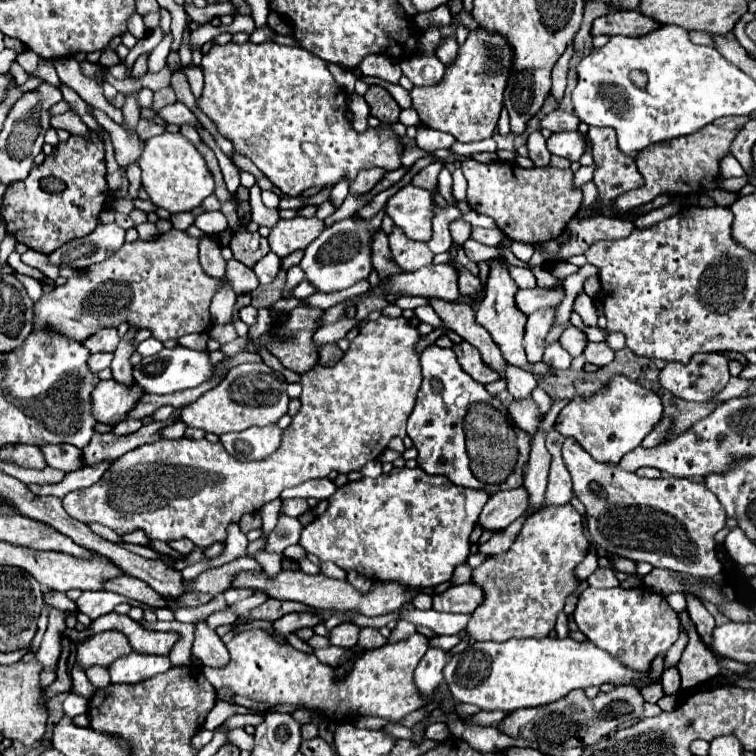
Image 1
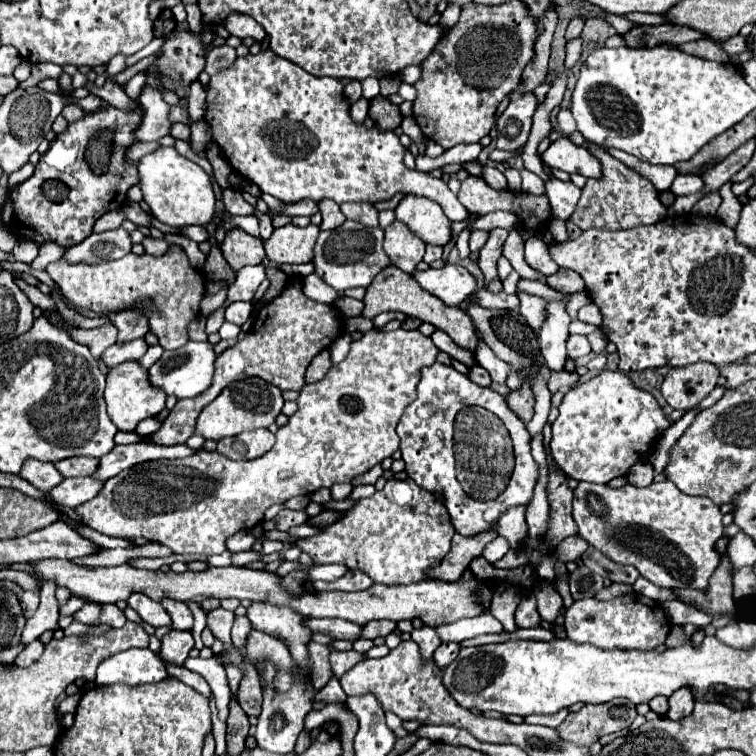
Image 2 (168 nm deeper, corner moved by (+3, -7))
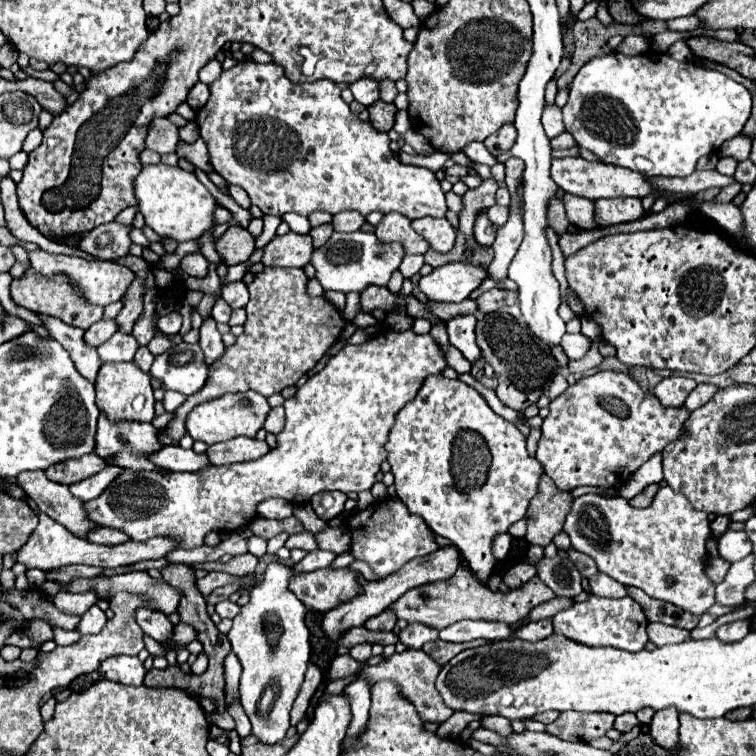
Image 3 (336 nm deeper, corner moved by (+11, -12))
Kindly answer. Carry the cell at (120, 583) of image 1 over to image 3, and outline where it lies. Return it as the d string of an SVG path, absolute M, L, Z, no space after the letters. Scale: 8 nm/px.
M138 608L136 610L136 622L142 628L144 634L148 634L150 638L164 642L168 640L168 636L172 636L172 624L168 620L168 616L164 616L162 612L152 612L148 608Z

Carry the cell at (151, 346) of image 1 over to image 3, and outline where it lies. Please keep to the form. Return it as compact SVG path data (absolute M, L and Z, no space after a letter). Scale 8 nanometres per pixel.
M116 332L110 340L98 346L98 354L102 362L130 362L138 350L138 342L130 334Z

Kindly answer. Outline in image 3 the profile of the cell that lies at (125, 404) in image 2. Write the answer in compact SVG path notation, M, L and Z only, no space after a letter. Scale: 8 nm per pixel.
M134 362L128 364L102 364L96 378L96 406L110 422L152 422L154 394L150 374L142 372Z

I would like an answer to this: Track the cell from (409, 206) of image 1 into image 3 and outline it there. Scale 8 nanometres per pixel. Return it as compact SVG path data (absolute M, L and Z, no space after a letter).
M416 218L412 228L430 244L436 252L448 252L454 246L454 228L446 218Z

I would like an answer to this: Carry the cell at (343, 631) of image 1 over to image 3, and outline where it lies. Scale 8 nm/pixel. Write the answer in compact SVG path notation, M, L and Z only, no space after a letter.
M384 610L382 614L366 620L366 624L364 624L364 628L368 628L370 632L390 632L394 626L396 626L396 618L388 610Z

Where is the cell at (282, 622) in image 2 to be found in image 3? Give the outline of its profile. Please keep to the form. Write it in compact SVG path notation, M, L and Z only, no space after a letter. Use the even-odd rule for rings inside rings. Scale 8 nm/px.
M316 548L308 552L304 560L292 566L286 566L282 562L270 562L264 572L264 582L250 590L250 602L242 606L240 614L234 618L234 624L228 632L232 652L238 656L242 664L240 700L244 702L244 710L248 712L248 718L252 722L252 734L262 744L274 746L286 738L286 732L290 728L290 710L300 692L306 666L310 660L310 632L306 628L306 606L294 596L294 592L290 590L290 582L298 574L328 568L334 558L334 552ZM268 616L278 618L278 624L282 626L274 642L270 640L272 628L266 626ZM268 688L274 688L276 692L272 696L270 706L262 708L260 704Z

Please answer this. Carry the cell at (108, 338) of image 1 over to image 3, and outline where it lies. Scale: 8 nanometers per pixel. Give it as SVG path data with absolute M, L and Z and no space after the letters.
M98 320L96 324L92 324L86 334L84 334L84 342L90 348L98 348L100 344L104 344L114 332L116 332L116 322L114 320Z

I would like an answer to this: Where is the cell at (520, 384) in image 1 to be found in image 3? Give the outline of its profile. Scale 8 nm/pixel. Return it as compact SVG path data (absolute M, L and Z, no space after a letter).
M456 316L446 322L452 346L456 346L470 364L476 364L482 358L482 352L474 340L474 326L476 316Z

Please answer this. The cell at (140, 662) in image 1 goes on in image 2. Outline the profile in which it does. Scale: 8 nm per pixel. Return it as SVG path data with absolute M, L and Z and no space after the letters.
M128 649L104 659L96 671L96 685L142 685L166 679L166 665L150 649Z

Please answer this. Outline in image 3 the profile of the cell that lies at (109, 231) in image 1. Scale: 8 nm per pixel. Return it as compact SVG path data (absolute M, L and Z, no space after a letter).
M108 222L84 234L78 248L98 260L118 260L128 254L128 248L132 244L128 232L130 232L130 226Z

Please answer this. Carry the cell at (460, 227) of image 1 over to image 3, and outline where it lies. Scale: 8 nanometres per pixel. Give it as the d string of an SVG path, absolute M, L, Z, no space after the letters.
M492 206L492 208L488 208L486 210L486 214L488 214L488 218L490 218L490 222L494 224L494 226L504 226L506 222L508 222L508 216L510 216L510 210L508 208L504 208L504 206Z

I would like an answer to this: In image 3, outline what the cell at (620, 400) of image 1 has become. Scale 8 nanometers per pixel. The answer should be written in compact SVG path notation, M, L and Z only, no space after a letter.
M596 372L578 380L574 386L568 386L564 394L550 402L550 414L544 418L540 428L542 438L538 442L536 458L542 462L546 474L558 484L560 490L570 492L576 486L616 488L622 486L652 454L664 450L666 444L680 436L688 414L690 412L684 406L664 408L652 392L642 392L642 388L624 372Z

